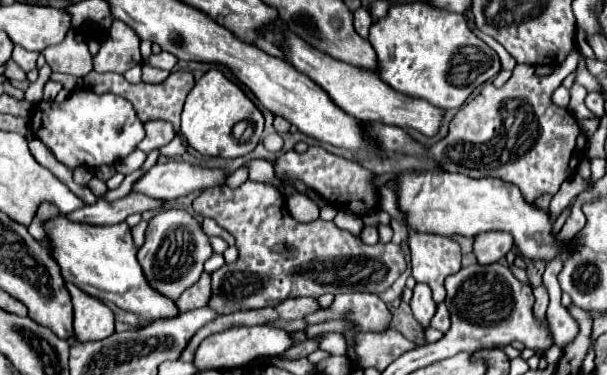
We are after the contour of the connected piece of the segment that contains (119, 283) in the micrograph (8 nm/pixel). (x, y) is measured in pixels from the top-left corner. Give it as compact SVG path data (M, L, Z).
M65 214L45 222L45 240L51 238L51 256L61 268L65 282L75 284L83 292L117 304L121 310L133 312L147 320L173 318L179 314L173 300L157 294L145 280L137 262L137 248L131 238L131 230L125 222L119 226L79 226L79 222L67 222Z

